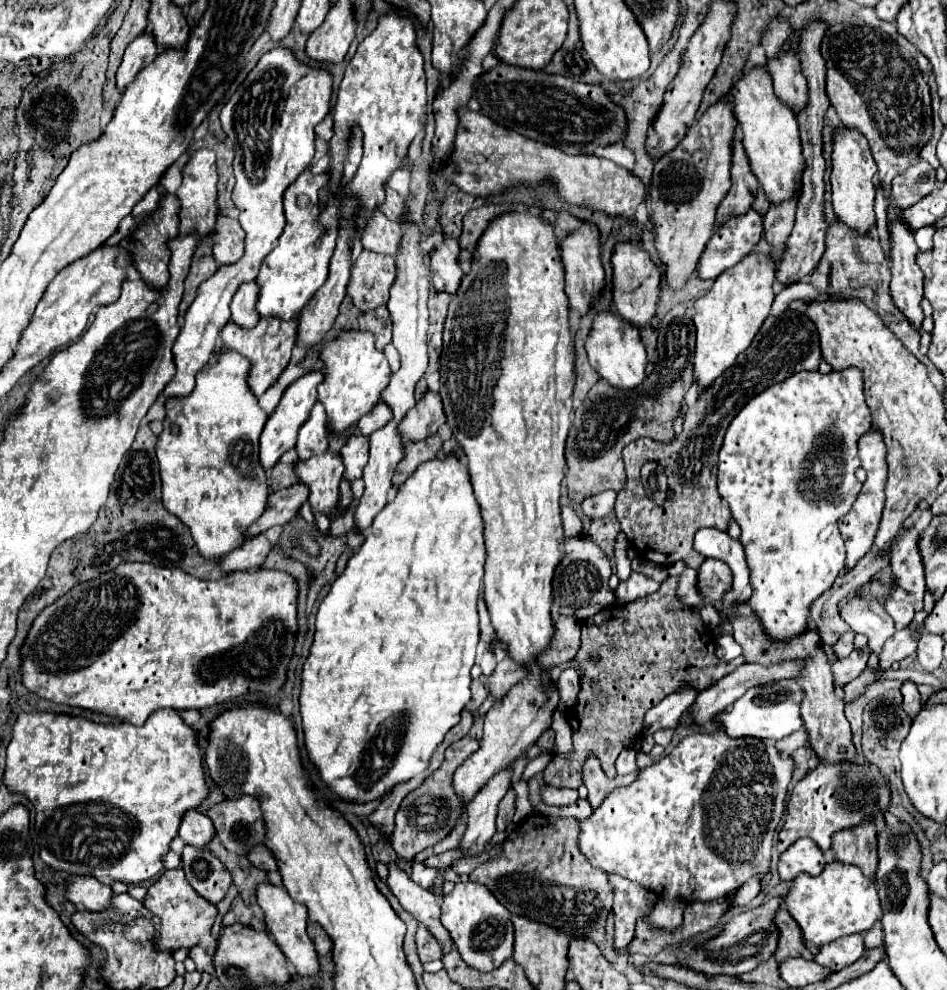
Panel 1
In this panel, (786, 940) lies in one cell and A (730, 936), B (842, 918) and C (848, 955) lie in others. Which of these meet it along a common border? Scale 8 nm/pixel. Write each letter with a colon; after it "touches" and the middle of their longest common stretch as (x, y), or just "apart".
A: touches (778, 929)
B: touches (799, 927)
C: touches (817, 954)

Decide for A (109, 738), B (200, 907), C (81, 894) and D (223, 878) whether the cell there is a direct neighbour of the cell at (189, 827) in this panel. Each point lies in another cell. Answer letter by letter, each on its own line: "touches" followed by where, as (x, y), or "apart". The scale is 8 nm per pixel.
A: touches (182, 818)
B: apart
C: apart
D: touches (196, 847)

